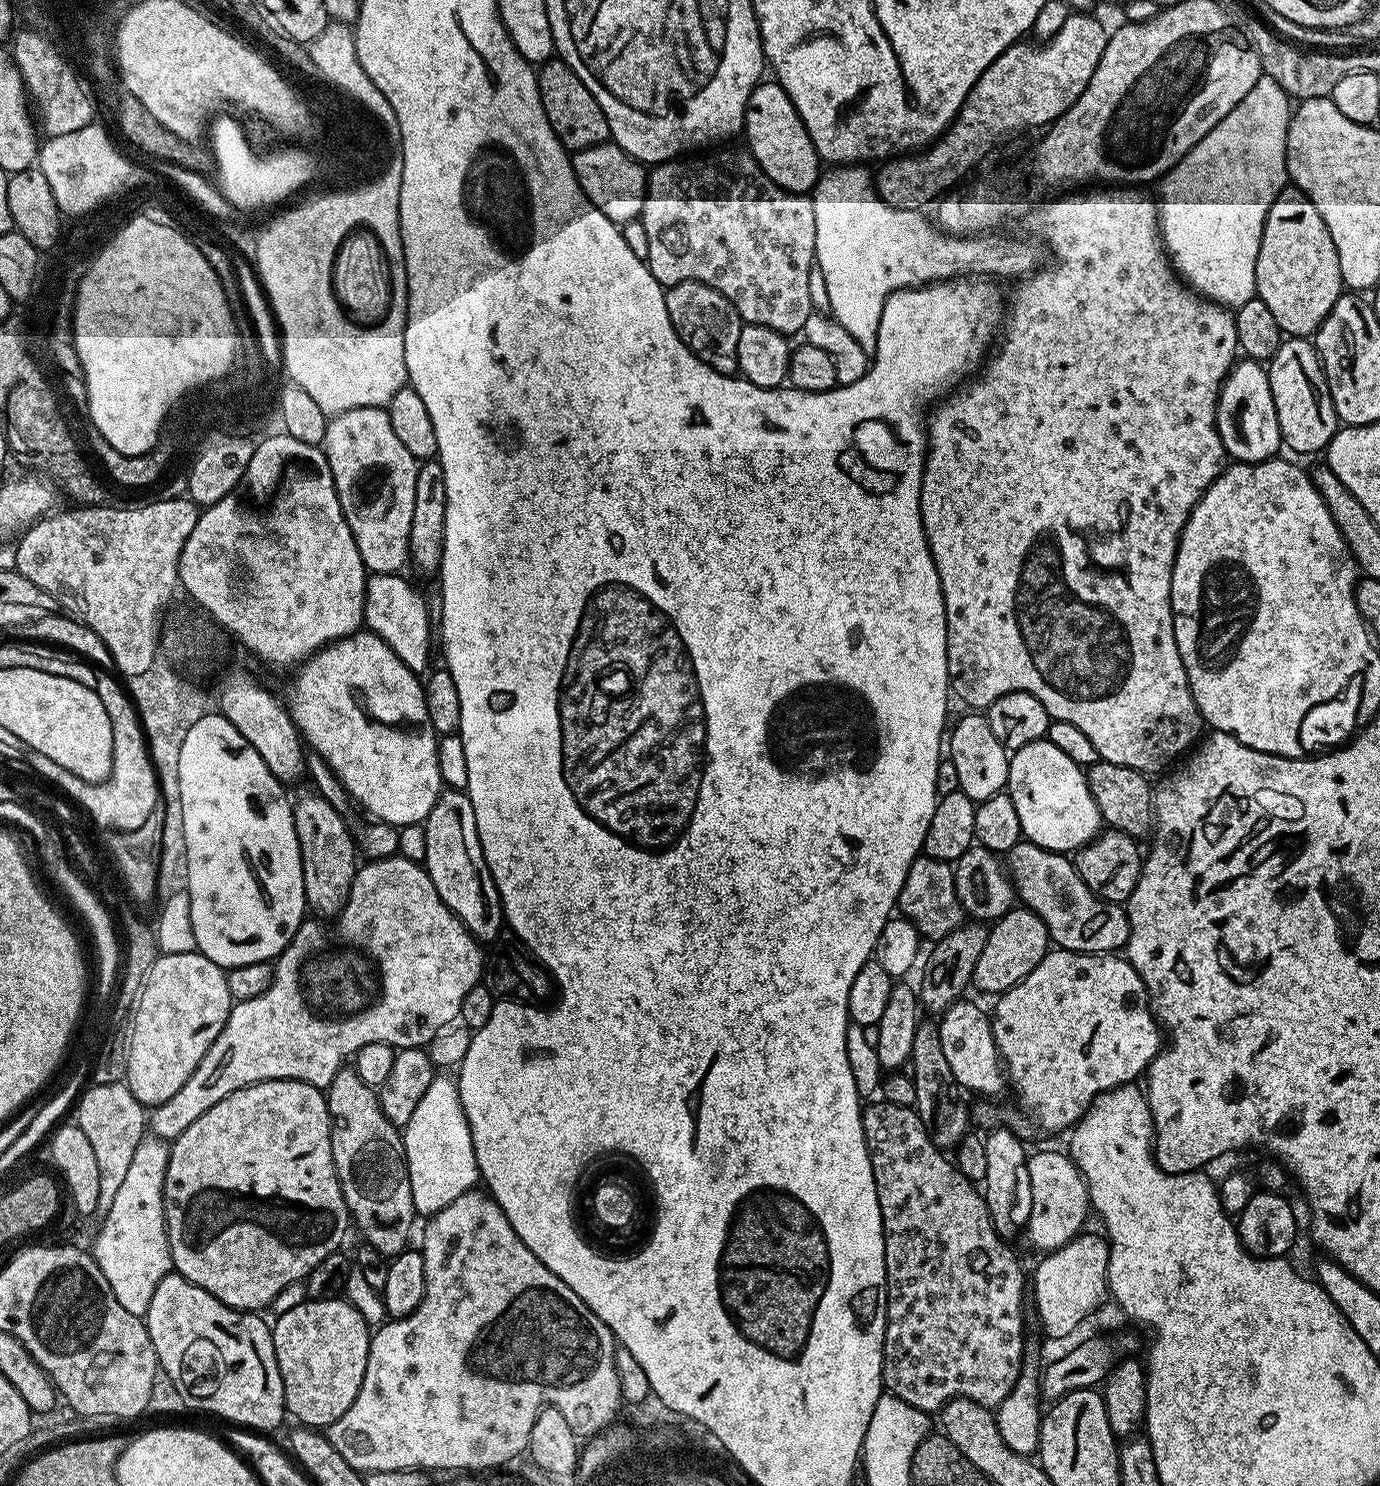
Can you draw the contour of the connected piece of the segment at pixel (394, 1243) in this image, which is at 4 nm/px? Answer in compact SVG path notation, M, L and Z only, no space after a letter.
M341 1066L336 1071L336 1077L328 1083L326 1099L328 1116L332 1120L332 1157L351 1223L355 1231L357 1228L364 1235L362 1240L365 1245L380 1252L385 1258L396 1256L409 1247L412 1219L418 1216L414 1194L410 1194L410 1174L401 1129L382 1114L377 1089L366 1086L366 1082L358 1078L355 1067Z

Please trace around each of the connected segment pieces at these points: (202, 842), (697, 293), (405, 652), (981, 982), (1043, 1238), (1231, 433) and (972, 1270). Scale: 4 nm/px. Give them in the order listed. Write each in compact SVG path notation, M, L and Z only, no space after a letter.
M206 714L190 726L186 734L186 742L182 742L182 754L178 758L178 786L182 789L182 834L186 834L186 866L188 867L188 893L190 894L190 922L194 930L197 949L210 958L220 968L225 970L238 966L251 964L266 964L275 961L282 955L286 946L294 938L300 923L306 918L306 905L304 902L304 883L302 882L302 854L298 834L294 830L294 814L292 813L292 800L287 796L285 785L280 783L274 774L270 774L270 766L262 762L258 750L225 716L219 714Z
M680 282L678 286L665 291L664 301L666 314L670 314L670 322L674 322L674 330L678 338L682 338L684 345L718 374L736 376L738 334L742 321L730 298L702 282Z
M395 572L371 573L366 580L366 595L364 597L364 624L367 631L374 633L402 662L406 662L408 669L417 674L424 674L429 671L428 651L432 648L432 636L434 640L434 620L428 617L428 604L420 597L420 592L408 580L403 580L403 575Z
M1023 906L1013 907L1011 912L989 927L986 950L982 950L982 955L978 957L978 966L974 966L972 984L984 992L1009 992L1015 984L1022 982L1022 978L1026 978L1026 974L1030 974L1030 970L1034 970L1034 966L1038 966L1038 962L1042 962L1049 951L1048 931L1042 918Z
M1036 1152L1026 1160L1026 1184L1032 1187L1032 1209L1028 1212L1028 1240L1040 1254L1064 1247L1084 1227L1084 1219L1090 1216L1088 1183L1072 1157L1060 1152Z
M1240 358L1233 364L1220 390L1220 401L1216 404L1216 429L1222 438L1225 453L1233 461L1257 464L1273 459L1279 453L1276 451L1281 451L1278 414L1274 410L1268 369L1261 361Z
M877 1102L863 1109L862 1126L864 1127L864 1137L866 1138L866 1146L870 1154L870 1162L874 1170L874 1186L878 1190L878 1206L882 1210L882 1226L884 1227L884 1253L886 1254L886 1278L888 1279L888 1321L886 1322L886 1330L884 1331L884 1382L883 1387L887 1389L891 1395L902 1398L902 1402L906 1402L910 1406L914 1406L918 1410L929 1414L939 1413L940 1408L948 1400L953 1400L955 1396L965 1396L974 1402L983 1404L985 1408L992 1410L1001 1404L1008 1394L1014 1390L1014 1384L1018 1382L1020 1368L1026 1359L1024 1353L1024 1290L1026 1294L1026 1276L1024 1280L1024 1272L1020 1269L1020 1260L1007 1248L1005 1237L999 1236L996 1227L992 1224L992 1215L986 1206L981 1189L975 1183L967 1178L956 1169L955 1163L951 1159L948 1160L943 1151L934 1146L934 1142L930 1138L930 1134L926 1130L926 1126L922 1122L922 1118L916 1112L915 1107L907 1108L906 1106L894 1106L893 1104L885 1104Z

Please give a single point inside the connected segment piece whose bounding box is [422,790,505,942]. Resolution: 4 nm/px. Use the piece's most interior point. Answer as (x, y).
(454, 858)

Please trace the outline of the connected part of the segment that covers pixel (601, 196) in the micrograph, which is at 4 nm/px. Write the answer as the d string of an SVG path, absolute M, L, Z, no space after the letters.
M615 142L595 144L573 151L570 159L578 182L588 195L588 201L598 206L598 210L602 210L606 218L610 218L618 226L623 226L643 213L644 193L648 187L645 165L627 156Z

